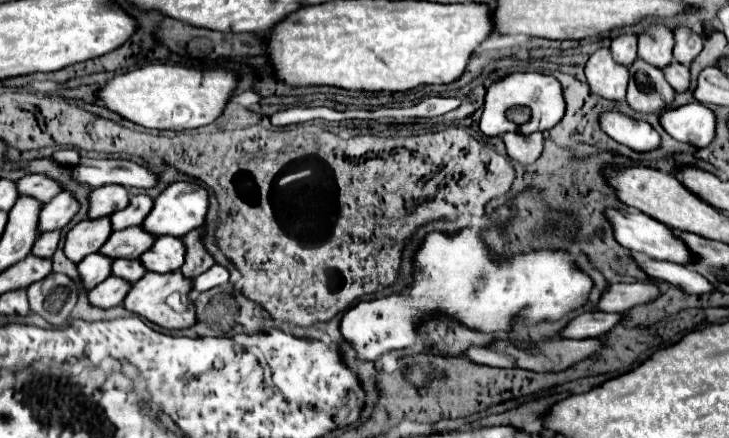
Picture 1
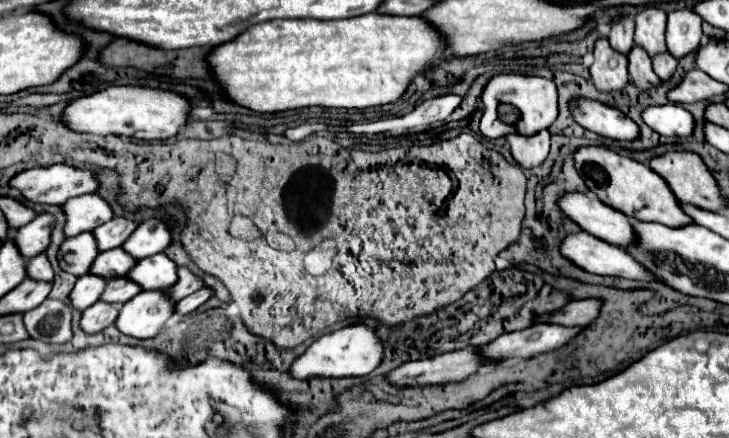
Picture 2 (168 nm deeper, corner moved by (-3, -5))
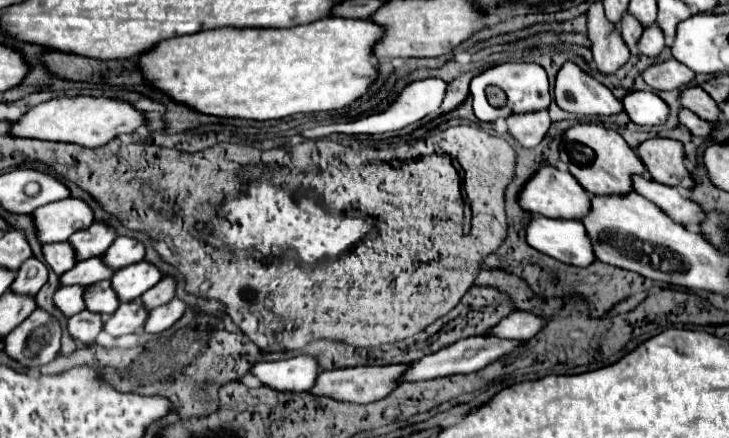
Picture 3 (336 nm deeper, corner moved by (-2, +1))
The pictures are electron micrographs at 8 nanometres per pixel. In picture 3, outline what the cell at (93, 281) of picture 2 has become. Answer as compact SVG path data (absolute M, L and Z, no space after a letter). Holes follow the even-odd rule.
M65 287L65 289L57 289L53 295L53 305L65 315L65 317L73 317L77 313L81 313L85 309L83 303L83 289L81 287Z

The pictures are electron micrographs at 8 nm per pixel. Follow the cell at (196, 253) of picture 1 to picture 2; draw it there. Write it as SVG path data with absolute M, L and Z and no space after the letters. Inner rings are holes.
M180 267L178 269L178 281L168 291L168 295L170 295L172 301L180 301L182 297L186 297L186 295L190 295L190 293L202 289L202 287L204 287L204 281L200 277L196 277L188 267Z

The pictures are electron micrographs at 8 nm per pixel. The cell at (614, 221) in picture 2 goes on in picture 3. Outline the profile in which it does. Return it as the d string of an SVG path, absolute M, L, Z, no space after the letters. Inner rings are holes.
M541 167L539 171L535 171L527 183L523 185L517 203L521 205L521 209L535 213L535 215L543 215L543 217L551 217L551 219L579 219L581 215L585 215L589 211L589 201L591 195L577 183L577 179L567 173L567 171L559 171L555 167Z

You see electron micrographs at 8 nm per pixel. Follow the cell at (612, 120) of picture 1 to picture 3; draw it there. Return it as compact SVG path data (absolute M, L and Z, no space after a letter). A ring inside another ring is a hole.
M573 61L563 63L557 73L555 101L563 111L573 115L615 115L623 111L621 101Z

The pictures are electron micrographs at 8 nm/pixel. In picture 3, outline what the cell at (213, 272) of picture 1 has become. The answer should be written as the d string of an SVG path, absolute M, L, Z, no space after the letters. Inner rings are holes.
M173 299L169 301L169 305L163 305L159 309L153 309L149 311L149 317L143 325L143 331L145 333L163 333L165 329L169 329L181 315L185 313L185 303L181 299Z

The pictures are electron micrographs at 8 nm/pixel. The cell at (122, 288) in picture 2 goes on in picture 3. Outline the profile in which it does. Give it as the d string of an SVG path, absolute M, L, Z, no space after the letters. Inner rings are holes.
M97 281L89 287L85 287L83 299L85 299L87 311L99 313L103 317L109 317L119 307L117 297L113 297L113 291L109 291L109 281Z

